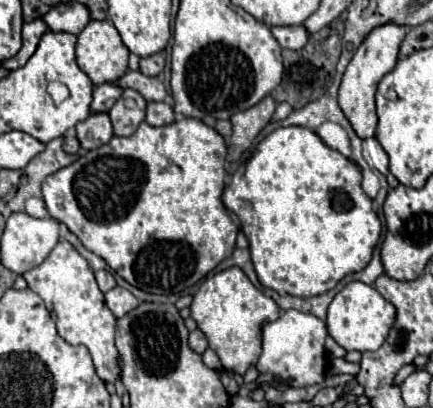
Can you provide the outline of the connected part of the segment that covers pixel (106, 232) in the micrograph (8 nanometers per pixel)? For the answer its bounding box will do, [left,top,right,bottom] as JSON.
[42,119,238,293]

